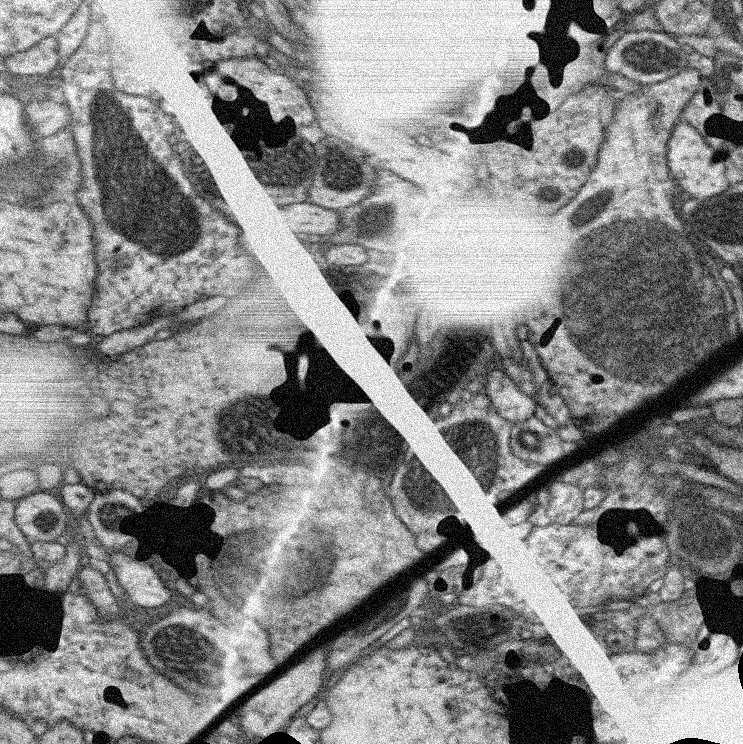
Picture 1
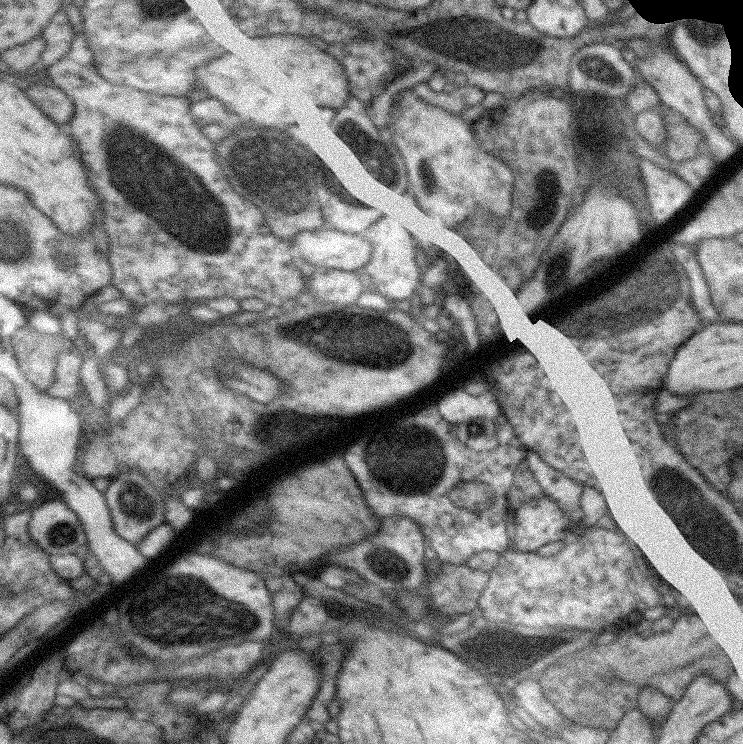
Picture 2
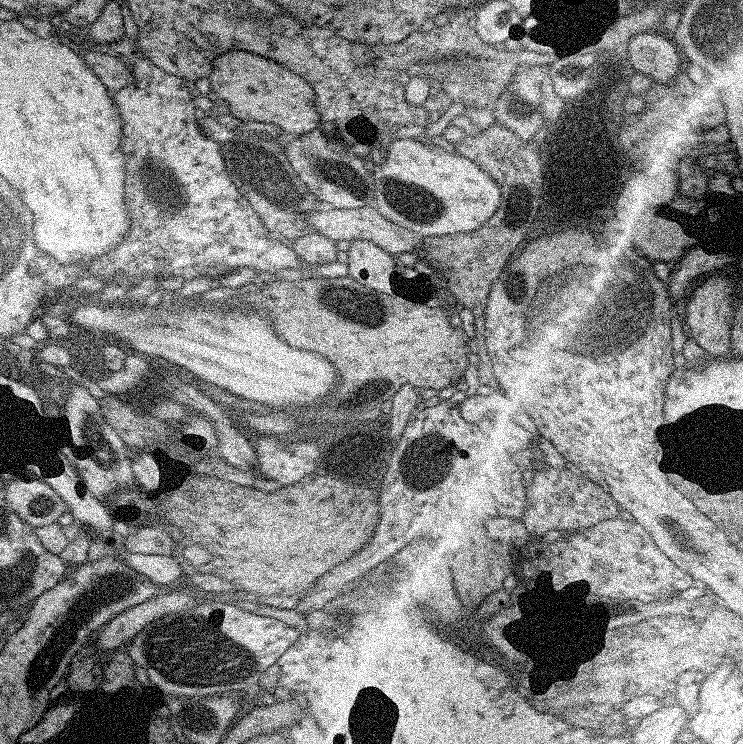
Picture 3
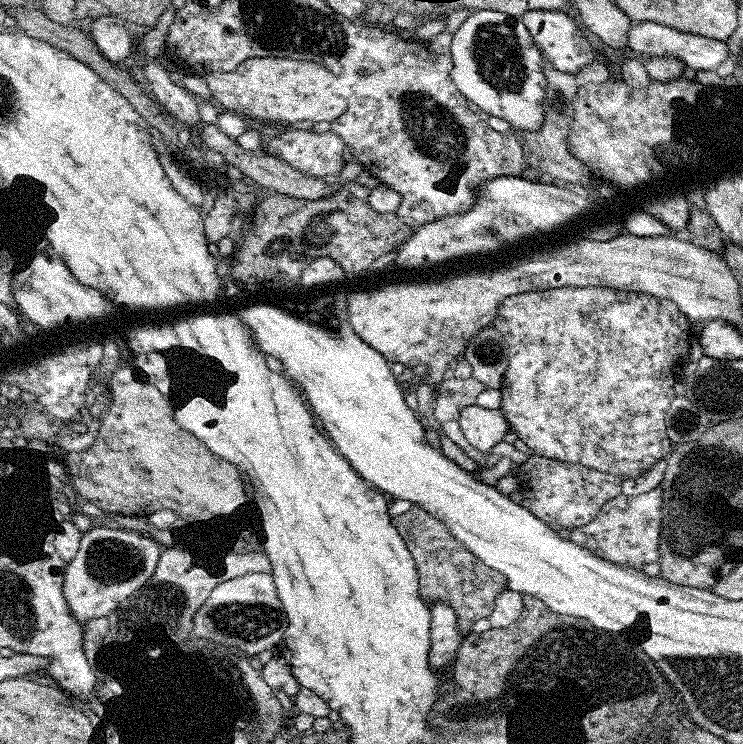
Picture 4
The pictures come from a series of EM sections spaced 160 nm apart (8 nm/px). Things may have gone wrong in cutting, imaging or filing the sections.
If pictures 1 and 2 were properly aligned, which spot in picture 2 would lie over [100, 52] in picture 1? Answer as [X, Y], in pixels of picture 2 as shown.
[85, 48]

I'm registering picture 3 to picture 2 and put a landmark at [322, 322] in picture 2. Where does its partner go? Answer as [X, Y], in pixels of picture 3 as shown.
[302, 287]

